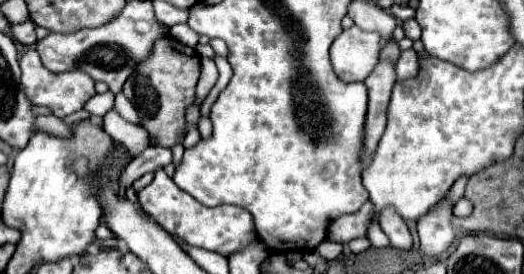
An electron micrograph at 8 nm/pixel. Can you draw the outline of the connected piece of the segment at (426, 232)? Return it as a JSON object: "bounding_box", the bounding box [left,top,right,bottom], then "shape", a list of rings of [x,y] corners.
{"bounding_box":[418,198,454,256],"shape":[[[442,198],[430,212],[418,218],[418,236],[420,250],[426,256],[442,254],[454,240],[452,226],[452,204],[448,198]]]}

